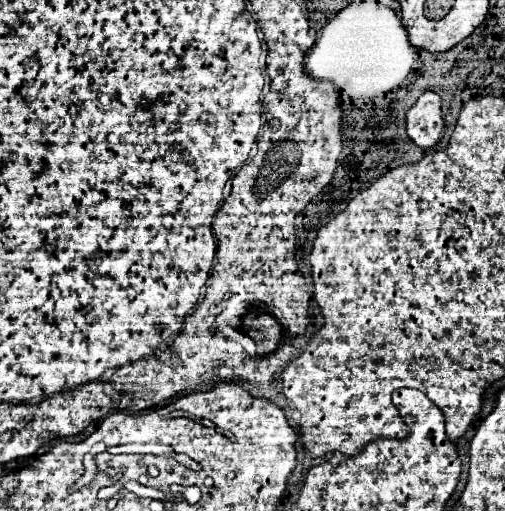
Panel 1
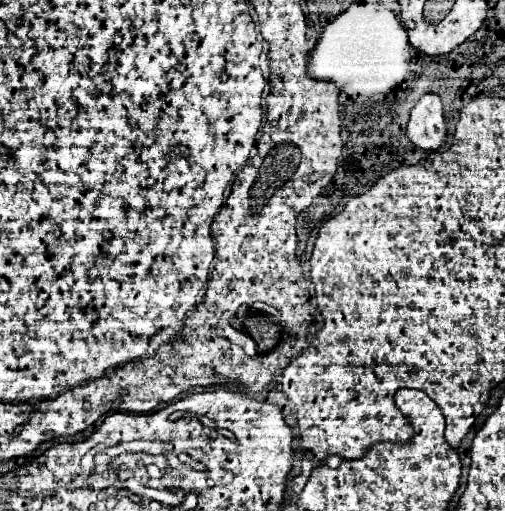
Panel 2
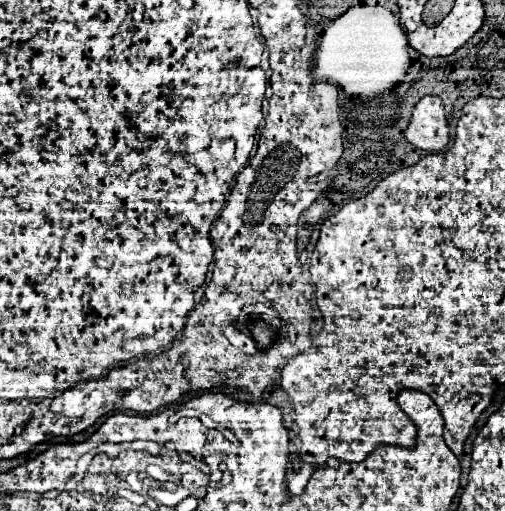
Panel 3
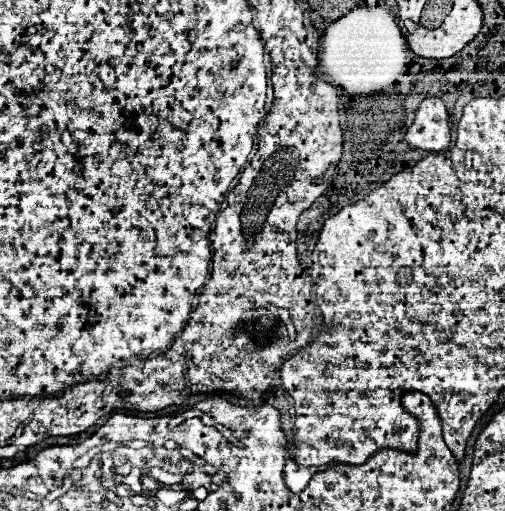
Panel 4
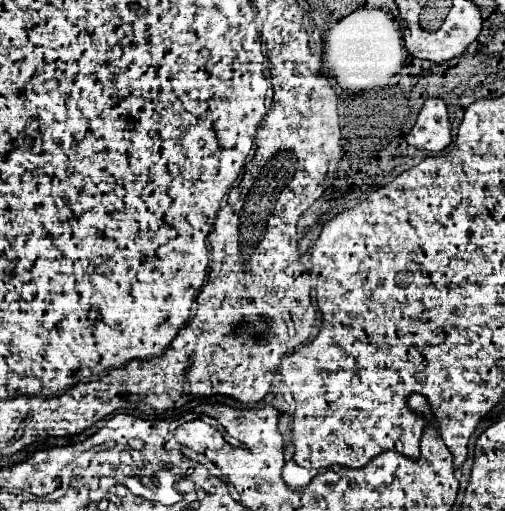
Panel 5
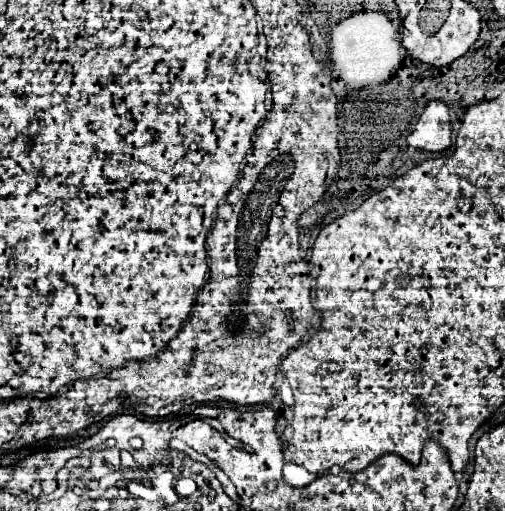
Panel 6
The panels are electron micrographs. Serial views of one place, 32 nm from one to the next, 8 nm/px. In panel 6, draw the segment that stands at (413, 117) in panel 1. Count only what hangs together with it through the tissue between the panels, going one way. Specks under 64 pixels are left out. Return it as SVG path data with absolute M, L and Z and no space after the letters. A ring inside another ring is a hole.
M430 100L420 114L414 132L408 136L408 144L426 152L442 152L452 144L450 132L448 106L442 100Z

